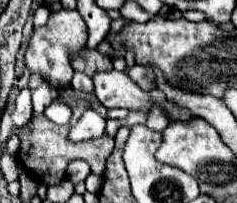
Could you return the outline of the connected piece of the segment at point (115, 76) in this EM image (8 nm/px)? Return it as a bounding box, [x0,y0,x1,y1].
[92,70,192,122]

